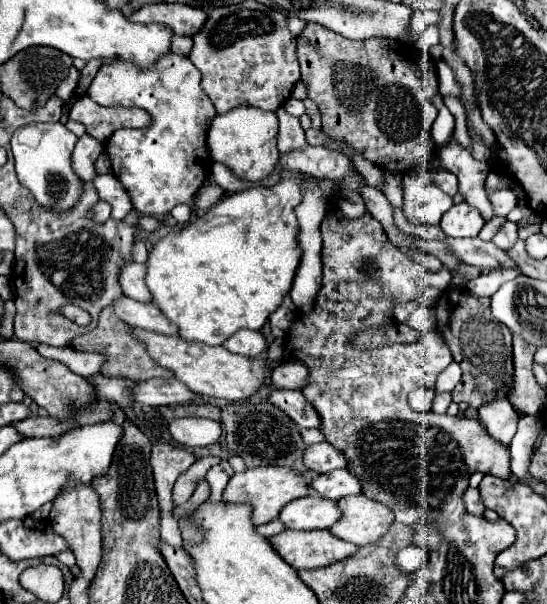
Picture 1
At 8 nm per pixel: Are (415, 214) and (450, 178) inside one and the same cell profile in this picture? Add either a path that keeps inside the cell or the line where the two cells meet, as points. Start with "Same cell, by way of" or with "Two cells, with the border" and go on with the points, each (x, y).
Two cells, with the border (430, 171), (431, 180), (433, 181), (433, 183), (437, 185), (439, 189), (444, 191), (444, 193), (453, 196)

